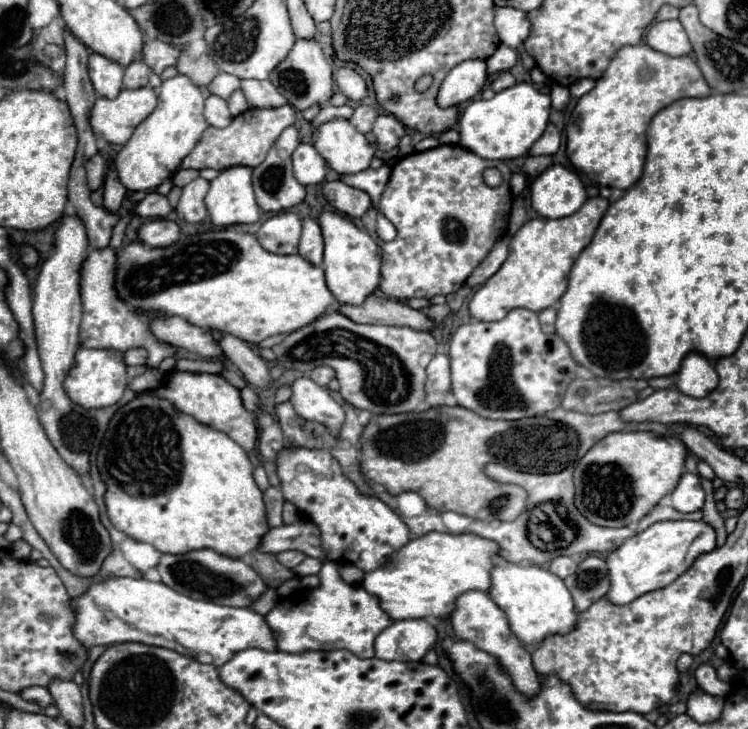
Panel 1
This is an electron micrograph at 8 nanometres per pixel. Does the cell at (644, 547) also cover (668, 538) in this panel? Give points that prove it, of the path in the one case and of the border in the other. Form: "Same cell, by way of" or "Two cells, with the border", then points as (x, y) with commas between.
Same cell, by way of (656, 540)

